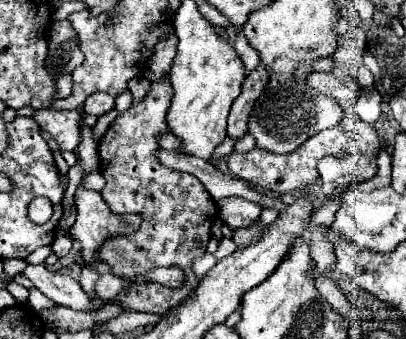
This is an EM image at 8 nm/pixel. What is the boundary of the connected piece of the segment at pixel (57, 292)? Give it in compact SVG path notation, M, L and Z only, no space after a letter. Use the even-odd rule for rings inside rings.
M28 264L22 274L30 278L34 286L58 306L66 306L66 308L82 310L82 312L92 312L104 306L100 304L100 300L92 300L82 290L82 286L76 280L72 280L68 274L50 272L44 264L38 264L38 266Z

